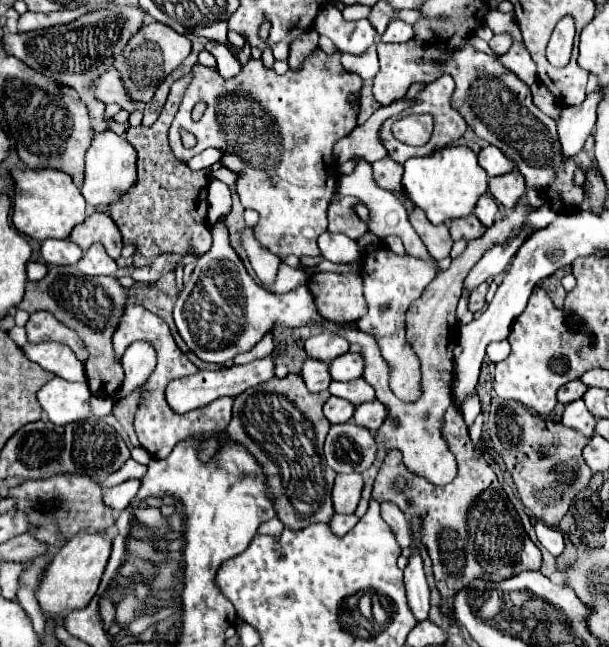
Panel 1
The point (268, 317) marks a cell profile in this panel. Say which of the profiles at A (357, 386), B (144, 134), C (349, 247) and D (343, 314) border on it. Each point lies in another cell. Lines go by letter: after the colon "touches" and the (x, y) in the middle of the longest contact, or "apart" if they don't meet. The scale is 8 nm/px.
A: apart
B: touches (211, 242)
C: apart
D: touches (317, 309)

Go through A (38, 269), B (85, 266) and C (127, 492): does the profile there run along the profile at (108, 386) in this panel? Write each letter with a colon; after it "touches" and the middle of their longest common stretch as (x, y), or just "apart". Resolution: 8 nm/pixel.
A: touches (40, 278)
B: touches (92, 274)
C: apart

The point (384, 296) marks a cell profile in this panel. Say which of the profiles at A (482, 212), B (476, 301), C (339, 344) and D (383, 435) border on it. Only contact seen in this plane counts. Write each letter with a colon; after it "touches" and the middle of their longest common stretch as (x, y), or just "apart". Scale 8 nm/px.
A: apart
B: apart
C: apart
D: touches (408, 347)

